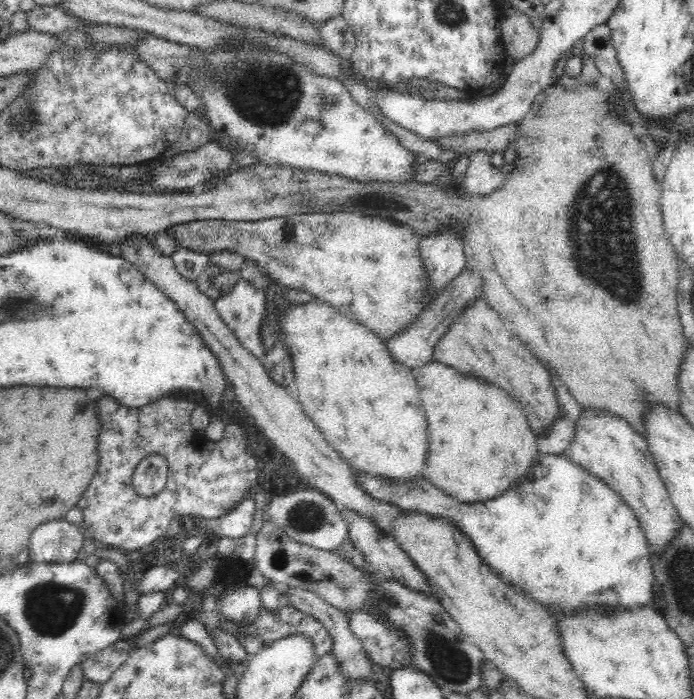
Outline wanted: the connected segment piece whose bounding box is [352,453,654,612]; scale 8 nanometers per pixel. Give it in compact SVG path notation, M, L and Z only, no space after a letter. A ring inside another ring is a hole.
M538 453L515 487L496 498L471 505L460 503L446 495L422 476L402 482L383 476L372 476L355 469L352 471L356 483L370 497L397 506L401 510L413 510L452 522L472 541L479 557L492 570L545 606L548 611L572 612L592 606L616 610L651 604L654 596L651 552L634 511L606 482L590 474L582 466L570 462L564 454Z

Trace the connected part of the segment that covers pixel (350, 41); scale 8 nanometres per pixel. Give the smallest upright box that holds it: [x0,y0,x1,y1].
[321,14,355,60]

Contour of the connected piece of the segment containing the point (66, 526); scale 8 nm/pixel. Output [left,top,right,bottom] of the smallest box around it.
[28,518,85,563]

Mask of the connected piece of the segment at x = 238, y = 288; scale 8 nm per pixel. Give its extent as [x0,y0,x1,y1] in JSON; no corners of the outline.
[214,276,266,362]

